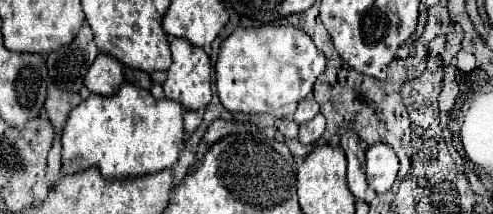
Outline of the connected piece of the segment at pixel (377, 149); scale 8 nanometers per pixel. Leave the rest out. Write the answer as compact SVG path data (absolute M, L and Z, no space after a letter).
M374 143L366 151L366 177L368 187L376 193L384 193L392 187L398 173L398 157L396 153L384 145Z

